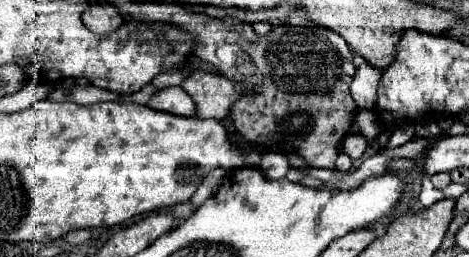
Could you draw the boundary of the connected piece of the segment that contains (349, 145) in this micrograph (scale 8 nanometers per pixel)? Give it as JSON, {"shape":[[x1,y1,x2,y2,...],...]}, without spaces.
{"shape":[[357,134,357,136,347,136,347,138,343,140,343,152,345,152,351,160,359,160,359,158,365,154,367,146,369,146,369,142,367,142,361,134]]}

